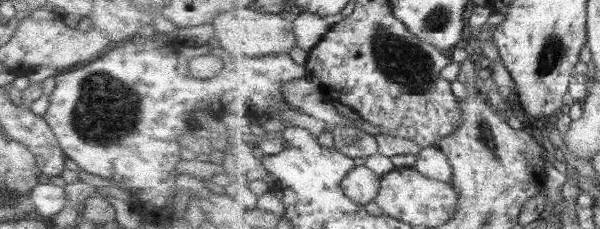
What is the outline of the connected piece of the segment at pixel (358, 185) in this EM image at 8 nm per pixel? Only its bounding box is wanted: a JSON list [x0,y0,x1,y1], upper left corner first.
[343,166,382,205]

